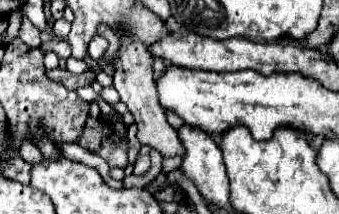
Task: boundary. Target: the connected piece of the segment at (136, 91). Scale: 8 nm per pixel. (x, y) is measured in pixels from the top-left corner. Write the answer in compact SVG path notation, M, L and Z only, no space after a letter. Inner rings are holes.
M118 38L120 48L118 48L118 56L112 60L114 64L114 88L120 94L120 102L124 102L128 106L128 110L132 112L136 126L138 126L138 140L144 146L150 146L152 150L158 150L162 154L162 158L172 158L172 156L180 156L184 158L184 146L176 134L176 130L166 122L166 112L162 110L162 106L158 104L156 98L156 90L154 90L154 76L152 76L152 56L148 54L146 46L142 46L142 42L134 42L134 38Z

